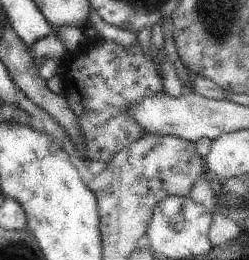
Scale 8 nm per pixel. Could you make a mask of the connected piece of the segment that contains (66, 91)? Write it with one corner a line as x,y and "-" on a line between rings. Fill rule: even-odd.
98,37
96,40
86,38
86,40
87,42
79,50
67,50
66,56
59,60
61,72
53,84
58,90
60,89
61,96
65,96
67,104
76,115
89,162
93,160
108,163
120,150
131,146
140,138
151,135
130,115
130,106
165,92
163,80
170,74
171,68
157,61
154,55
146,54
141,41
137,41
132,48
127,48
121,42
103,37

